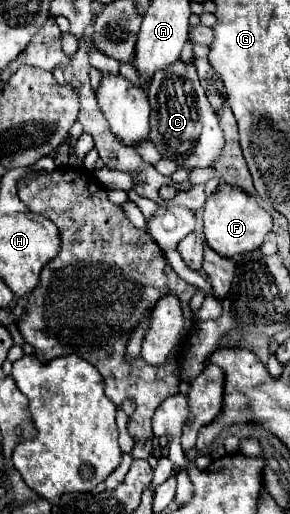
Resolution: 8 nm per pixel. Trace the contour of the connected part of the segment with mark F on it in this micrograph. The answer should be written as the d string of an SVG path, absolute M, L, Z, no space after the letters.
M220 184L206 198L202 228L204 228L204 238L208 246L216 250L220 256L232 258L236 254L252 252L262 246L268 232L272 230L272 216L264 208L260 208L258 202L250 194L246 194L242 188L232 184Z

